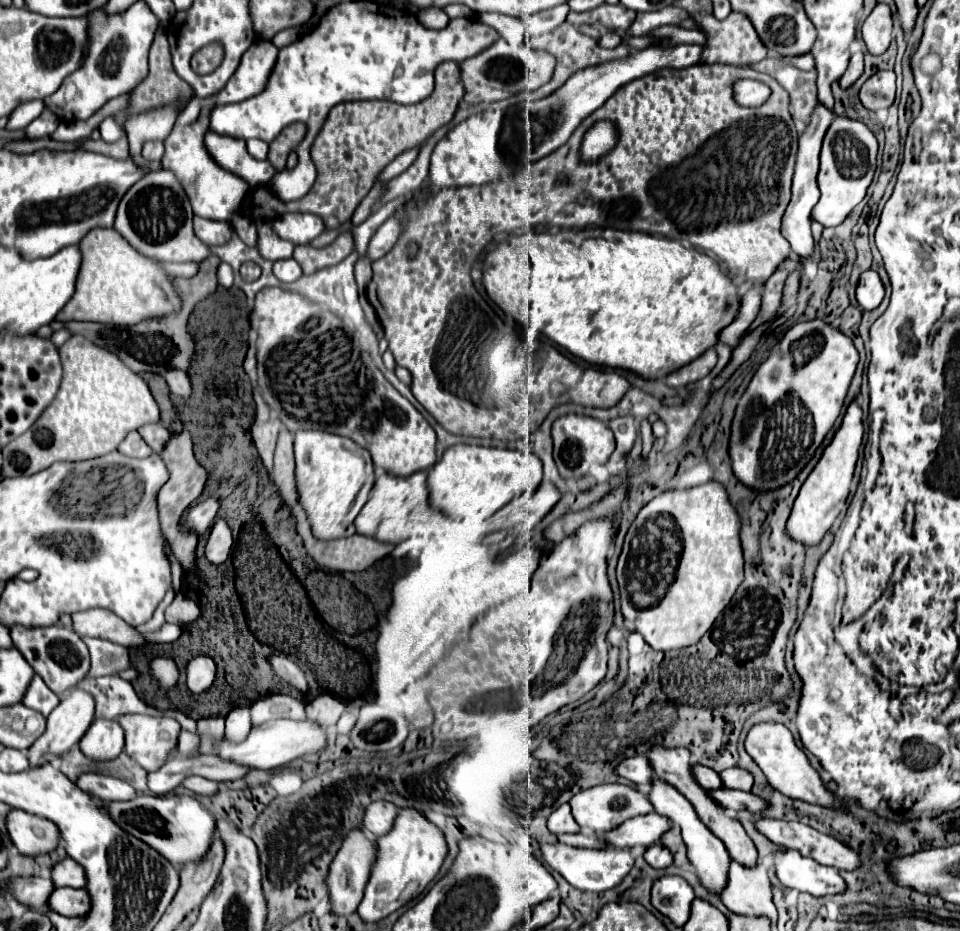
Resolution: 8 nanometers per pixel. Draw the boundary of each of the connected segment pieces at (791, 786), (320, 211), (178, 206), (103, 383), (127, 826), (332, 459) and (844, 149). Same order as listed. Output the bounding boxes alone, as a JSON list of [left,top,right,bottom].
[[744,722,848,812],[254,62,464,230],[114,170,210,262],[2,336,160,478],[104,796,214,864],[294,430,376,540],[812,116,878,228]]

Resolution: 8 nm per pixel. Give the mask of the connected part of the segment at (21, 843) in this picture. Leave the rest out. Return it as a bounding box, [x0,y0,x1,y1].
[6,810,60,856]

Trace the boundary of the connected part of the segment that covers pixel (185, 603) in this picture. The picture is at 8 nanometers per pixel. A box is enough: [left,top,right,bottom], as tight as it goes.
[166,594,200,626]

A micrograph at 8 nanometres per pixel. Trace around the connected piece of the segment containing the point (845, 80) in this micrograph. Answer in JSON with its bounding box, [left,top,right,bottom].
[840,52,864,88]

